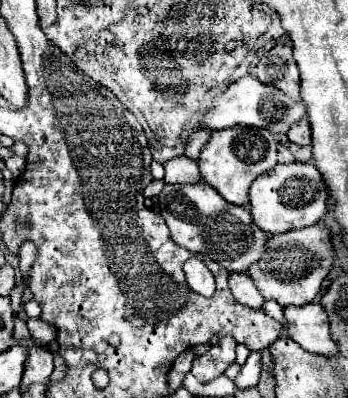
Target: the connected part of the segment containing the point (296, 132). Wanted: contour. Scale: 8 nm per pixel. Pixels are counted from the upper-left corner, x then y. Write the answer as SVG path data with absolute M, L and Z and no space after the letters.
M301 119L299 123L295 123L289 133L287 133L289 141L295 145L309 145L311 143L311 129L309 129L309 121Z

